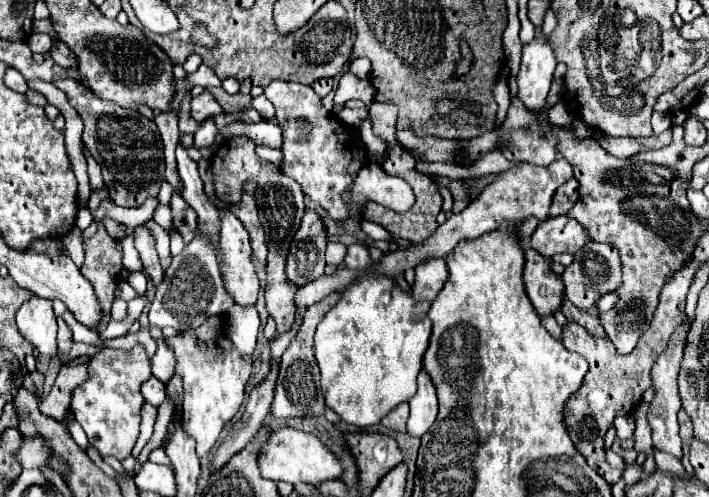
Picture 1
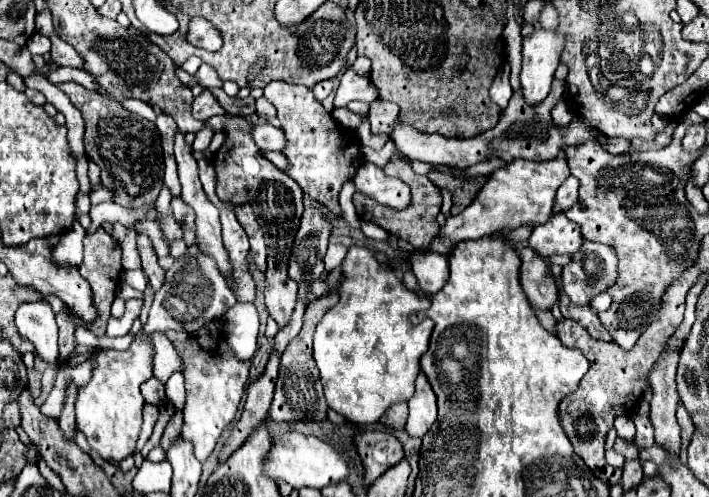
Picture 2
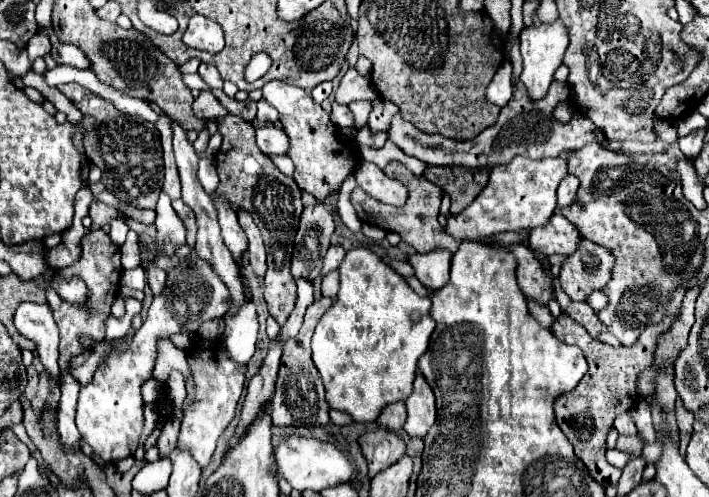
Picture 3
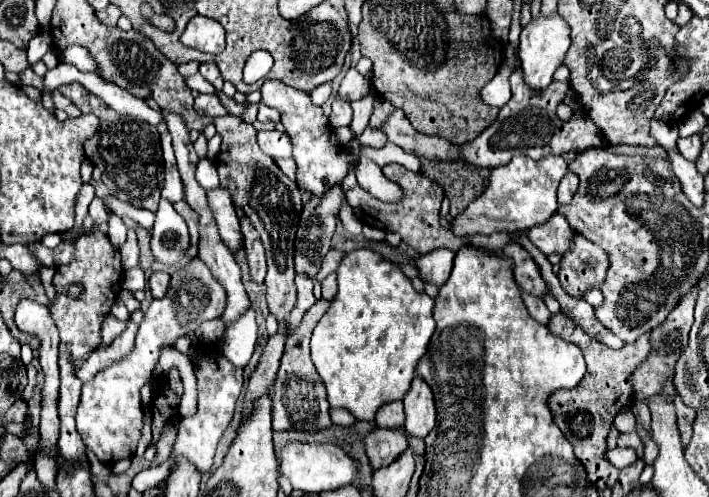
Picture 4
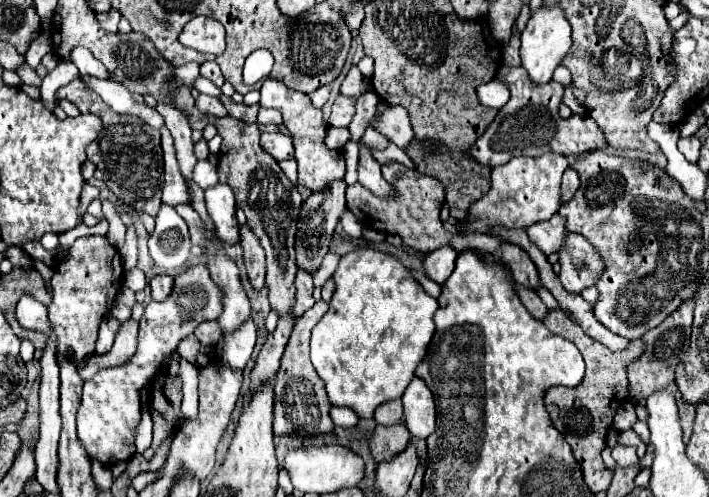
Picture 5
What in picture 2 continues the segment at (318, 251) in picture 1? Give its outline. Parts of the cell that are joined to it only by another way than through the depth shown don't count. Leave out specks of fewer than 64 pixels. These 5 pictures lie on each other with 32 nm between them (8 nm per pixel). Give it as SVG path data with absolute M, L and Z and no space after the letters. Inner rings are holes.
M306 208L288 260L288 276L294 282L310 284L324 274L324 254L328 238L328 218L320 208Z

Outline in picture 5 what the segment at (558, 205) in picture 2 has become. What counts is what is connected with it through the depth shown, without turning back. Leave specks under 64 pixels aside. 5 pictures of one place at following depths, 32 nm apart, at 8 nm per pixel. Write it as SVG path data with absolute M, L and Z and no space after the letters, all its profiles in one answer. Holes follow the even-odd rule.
M568 168L566 172L564 172L564 176L562 176L562 188L560 188L560 202L570 202L572 200L572 196L576 194L576 190L578 190L578 176L576 176L576 172L572 170L572 168Z

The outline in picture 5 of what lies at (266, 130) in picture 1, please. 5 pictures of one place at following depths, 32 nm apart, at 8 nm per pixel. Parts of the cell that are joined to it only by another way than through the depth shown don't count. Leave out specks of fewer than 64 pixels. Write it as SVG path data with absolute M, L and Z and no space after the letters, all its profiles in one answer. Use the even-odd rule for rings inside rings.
M262 132L260 134L260 146L262 146L262 150L266 150L276 160L288 160L288 158L292 158L292 152L294 152L292 138L284 132L272 132L272 134Z

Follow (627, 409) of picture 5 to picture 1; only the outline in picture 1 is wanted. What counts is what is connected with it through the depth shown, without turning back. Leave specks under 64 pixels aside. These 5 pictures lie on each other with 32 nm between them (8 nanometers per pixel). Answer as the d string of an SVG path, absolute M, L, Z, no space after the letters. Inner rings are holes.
M616 416L616 418L614 418L614 426L616 426L616 430L618 430L618 438L626 440L628 436L632 436L634 420L628 418L628 416Z

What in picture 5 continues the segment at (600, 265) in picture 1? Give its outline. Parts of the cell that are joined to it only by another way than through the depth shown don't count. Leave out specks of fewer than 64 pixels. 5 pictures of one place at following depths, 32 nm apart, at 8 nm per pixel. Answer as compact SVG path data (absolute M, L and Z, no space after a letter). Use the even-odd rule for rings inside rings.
M568 234L564 248L560 250L560 282L566 292L580 294L588 286L594 286L604 274L604 258L596 248L580 234Z

